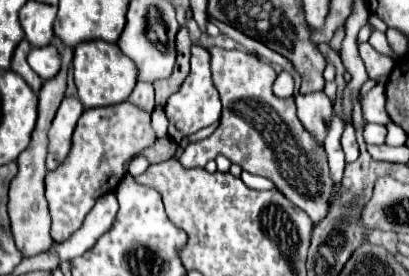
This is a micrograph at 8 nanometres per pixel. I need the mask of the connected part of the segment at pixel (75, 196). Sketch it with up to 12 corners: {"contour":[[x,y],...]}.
{"contour":[[129,102],[83,110],[67,158],[45,174],[51,238],[157,136]]}

